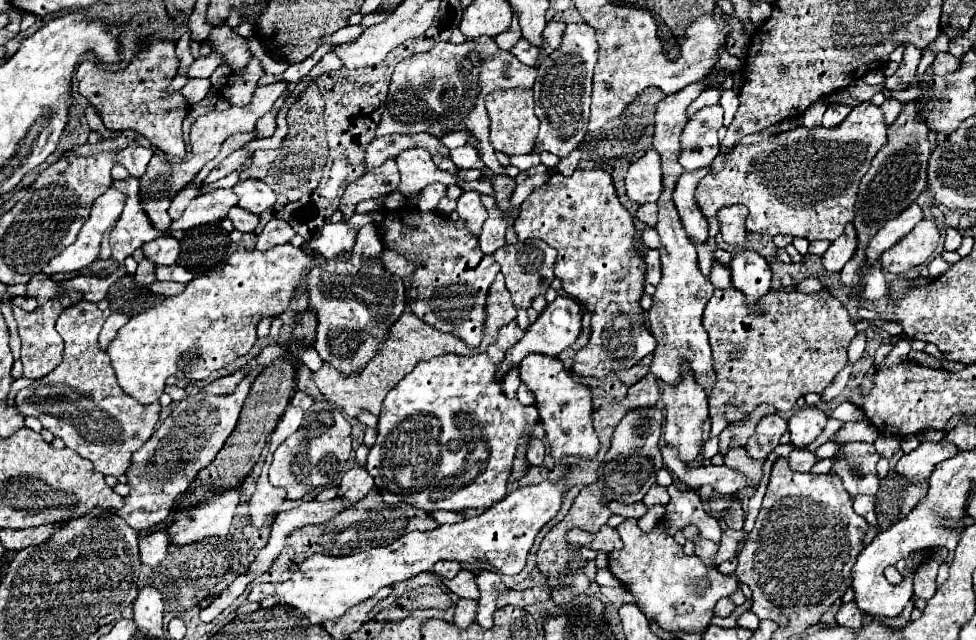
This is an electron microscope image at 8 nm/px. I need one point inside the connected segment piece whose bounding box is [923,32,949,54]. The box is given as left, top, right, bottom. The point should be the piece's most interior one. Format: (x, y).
(939, 44)

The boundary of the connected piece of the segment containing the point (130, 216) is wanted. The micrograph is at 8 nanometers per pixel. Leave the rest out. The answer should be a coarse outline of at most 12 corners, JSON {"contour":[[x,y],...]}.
{"contour":[[137,178],[113,180],[127,196],[111,232],[113,258],[123,262],[155,230],[143,214]]}

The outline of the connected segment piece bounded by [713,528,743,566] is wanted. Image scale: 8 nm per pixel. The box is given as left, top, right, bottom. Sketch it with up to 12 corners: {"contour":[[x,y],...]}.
{"contour":[[723,530],[713,564],[735,556],[743,532]]}

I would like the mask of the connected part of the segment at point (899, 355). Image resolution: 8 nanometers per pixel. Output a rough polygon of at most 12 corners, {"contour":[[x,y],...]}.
{"contour":[[905,338],[895,342],[891,356],[883,364],[905,362],[911,342]]}

